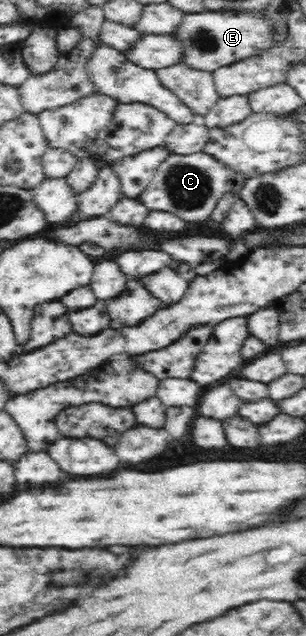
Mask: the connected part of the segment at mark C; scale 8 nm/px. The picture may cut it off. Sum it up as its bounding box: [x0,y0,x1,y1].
[138,151,247,221]

